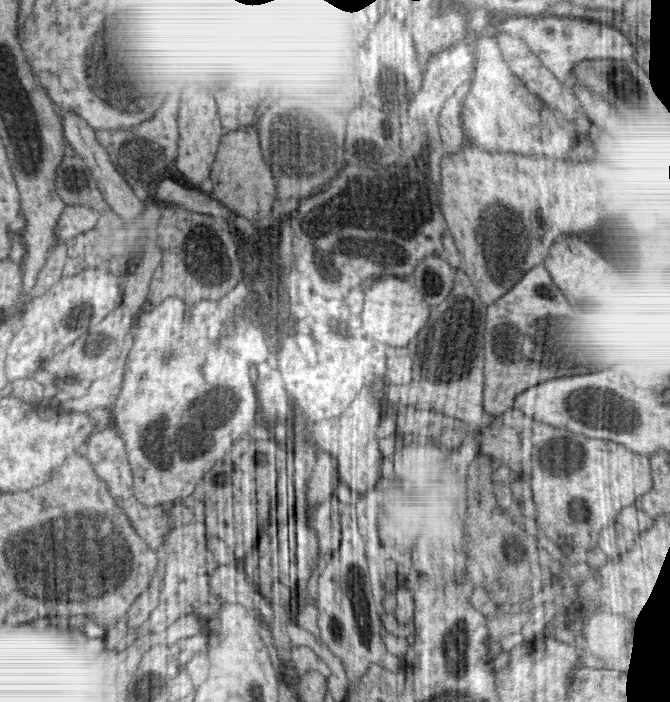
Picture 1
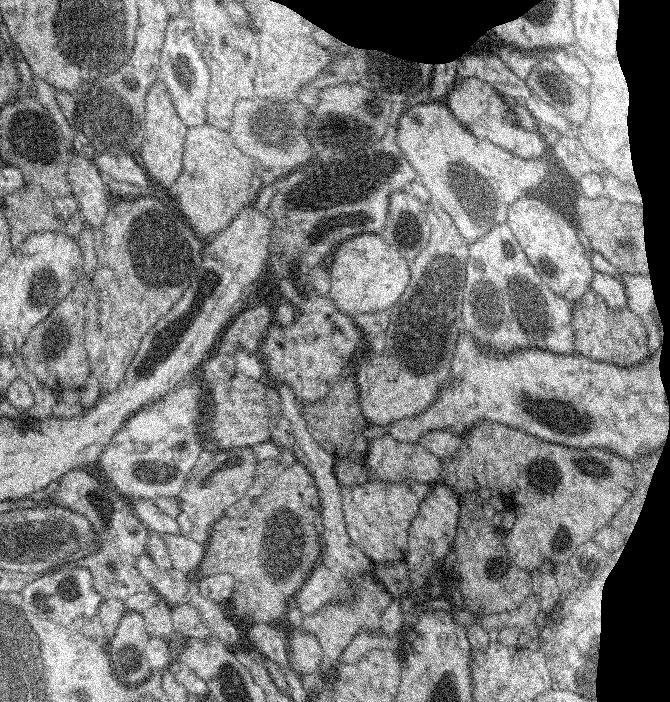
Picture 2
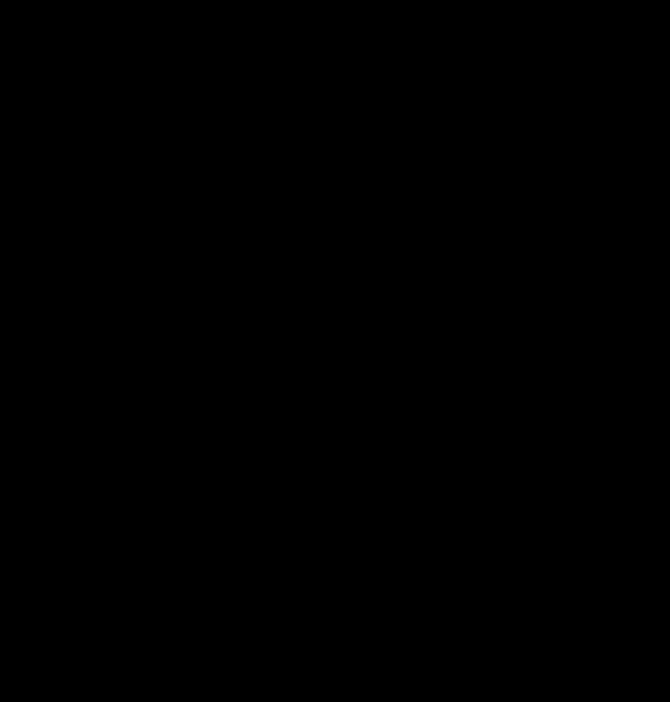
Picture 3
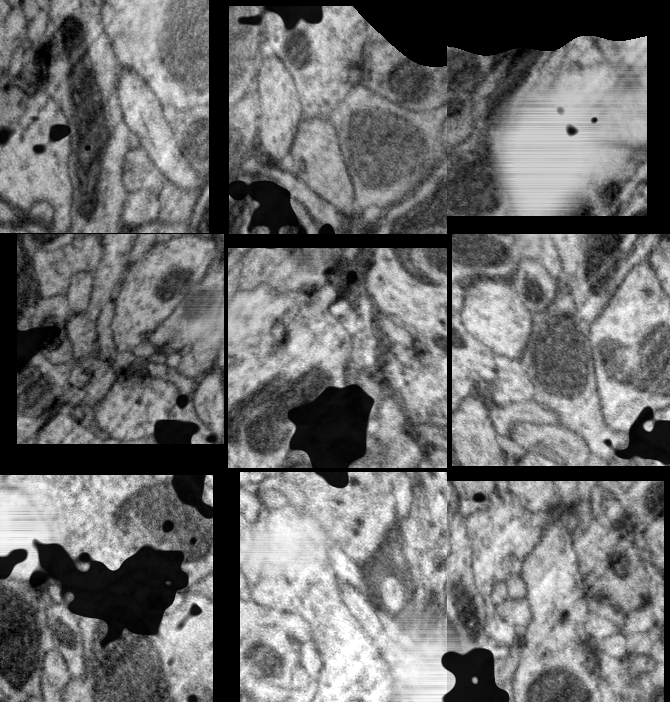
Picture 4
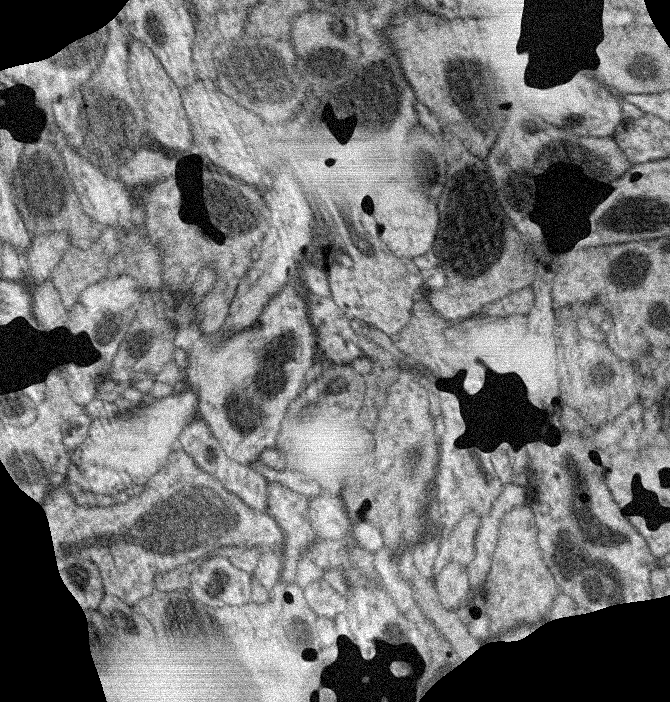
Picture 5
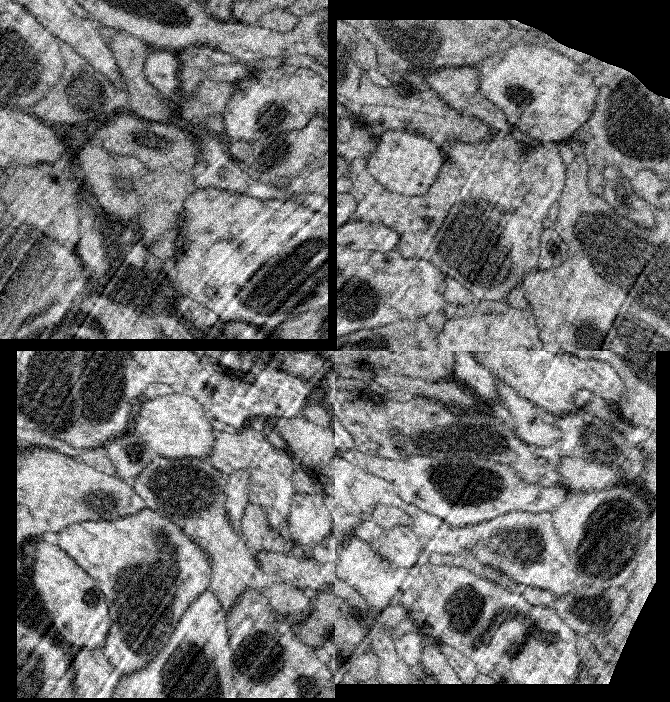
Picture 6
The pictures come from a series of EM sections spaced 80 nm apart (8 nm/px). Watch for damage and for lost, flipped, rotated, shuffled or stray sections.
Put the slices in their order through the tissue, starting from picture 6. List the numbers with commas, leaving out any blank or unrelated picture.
6, 4, 1, 5, 2

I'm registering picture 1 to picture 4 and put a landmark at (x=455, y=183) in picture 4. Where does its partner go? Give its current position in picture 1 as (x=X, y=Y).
(x=402, y=210)

